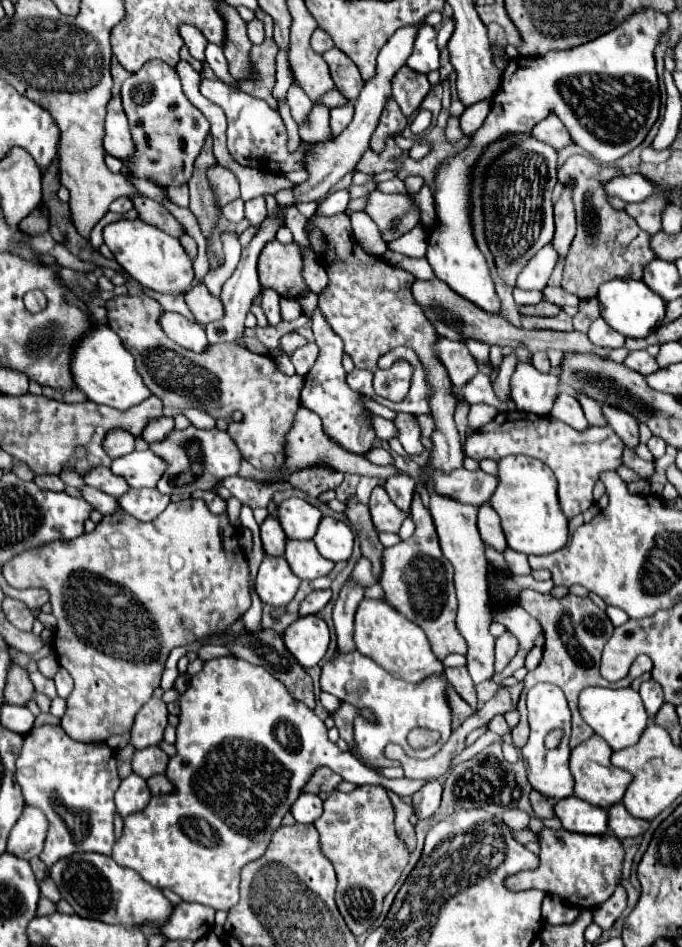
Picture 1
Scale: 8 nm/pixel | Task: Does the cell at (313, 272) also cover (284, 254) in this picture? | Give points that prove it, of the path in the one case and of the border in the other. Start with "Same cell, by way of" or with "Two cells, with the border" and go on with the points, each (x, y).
Two cells, with the border (304, 247), (303, 252), (305, 267), (303, 270), (303, 276), (306, 285), (309, 287), (309, 290)

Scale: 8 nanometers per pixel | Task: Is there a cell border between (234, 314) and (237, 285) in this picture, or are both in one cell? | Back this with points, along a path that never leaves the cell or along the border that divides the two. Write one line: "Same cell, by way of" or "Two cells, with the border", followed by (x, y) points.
Same cell, by way of (235, 300)

